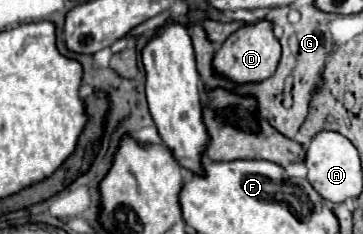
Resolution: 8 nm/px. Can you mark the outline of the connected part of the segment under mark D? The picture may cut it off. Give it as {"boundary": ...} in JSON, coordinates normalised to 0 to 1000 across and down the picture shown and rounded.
{"boundary":[[[716,81],[705,98],[667,107],[650,141],[639,141],[612,184],[612,201],[601,201],[584,278],[595,312],[634,329],[650,355],[689,355],[689,346],[738,338],[760,303],[766,252],[771,252],[771,175],[755,150],[755,115],[744,90]]]}

